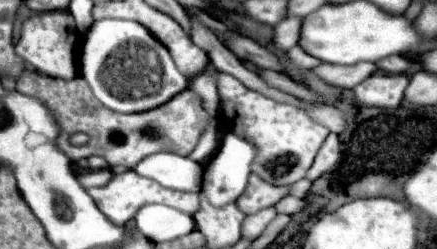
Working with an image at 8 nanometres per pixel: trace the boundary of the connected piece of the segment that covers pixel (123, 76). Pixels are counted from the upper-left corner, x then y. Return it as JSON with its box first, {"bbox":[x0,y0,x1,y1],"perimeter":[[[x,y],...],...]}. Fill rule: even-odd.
{"bbox":[79,18,187,112],"perimeter":[[[103,18],[95,20],[83,36],[79,50],[81,76],[87,80],[93,96],[113,112],[145,112],[169,102],[179,92],[151,96],[151,84],[187,84],[187,78],[175,68],[167,48],[149,34],[139,22]]]}

